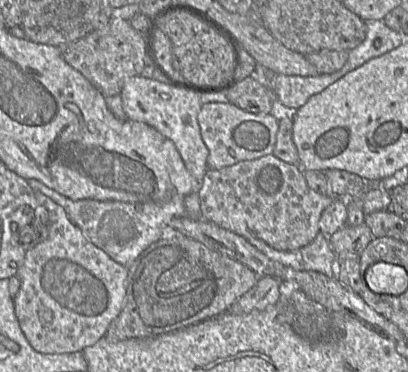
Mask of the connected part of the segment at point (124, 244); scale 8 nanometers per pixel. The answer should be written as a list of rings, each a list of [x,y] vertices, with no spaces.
[[[36,179],[26,180],[36,192],[41,192],[61,206],[69,219],[98,248],[117,263],[129,267],[150,245],[161,239],[162,230],[175,218],[185,217],[185,197],[175,195],[165,204],[152,202],[129,203],[98,201],[93,199],[71,200]]]

